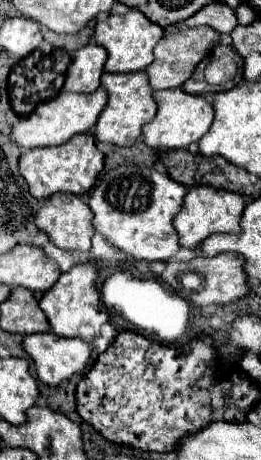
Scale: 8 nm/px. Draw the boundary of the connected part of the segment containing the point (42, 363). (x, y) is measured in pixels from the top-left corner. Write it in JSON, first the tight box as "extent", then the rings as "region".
{"extent":[25,331,91,385],"region":[[[53,331],[27,335],[25,351],[33,357],[37,375],[47,385],[59,385],[83,371],[91,359],[91,345],[77,337],[57,337]]]}

